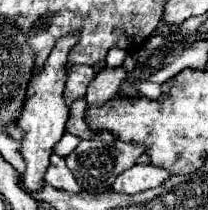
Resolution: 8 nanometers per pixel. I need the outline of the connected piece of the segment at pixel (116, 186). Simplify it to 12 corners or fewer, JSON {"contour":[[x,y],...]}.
{"contour":[[154,165],[122,171],[112,189],[140,193],[158,187],[168,171]]}

